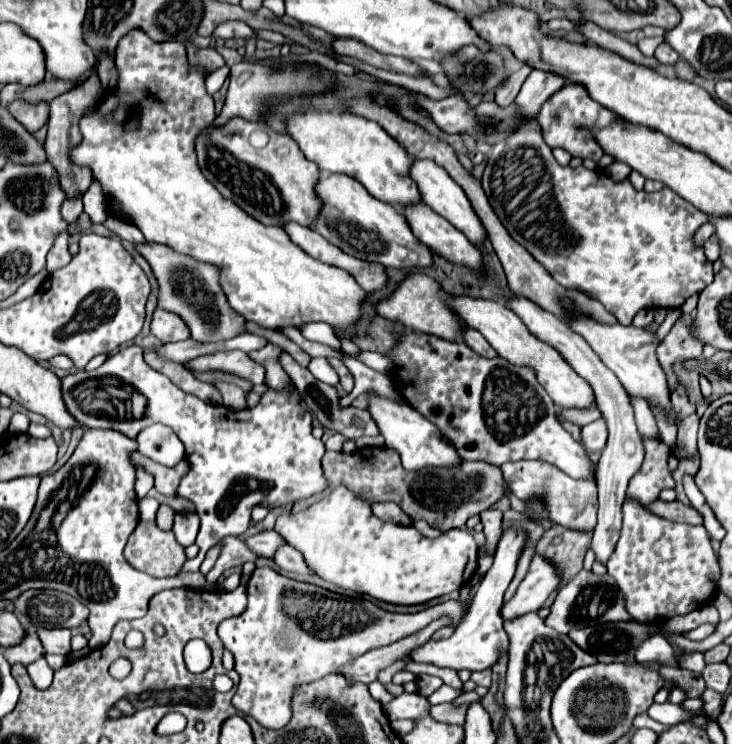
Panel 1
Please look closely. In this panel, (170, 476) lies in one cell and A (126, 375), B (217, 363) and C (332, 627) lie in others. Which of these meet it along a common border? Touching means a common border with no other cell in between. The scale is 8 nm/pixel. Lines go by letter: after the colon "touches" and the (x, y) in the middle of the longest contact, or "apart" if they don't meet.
A: touches (183, 476)
B: apart
C: apart

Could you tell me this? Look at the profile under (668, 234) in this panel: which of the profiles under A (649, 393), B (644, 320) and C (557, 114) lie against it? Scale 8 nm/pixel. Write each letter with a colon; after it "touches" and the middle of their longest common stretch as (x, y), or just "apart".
A: touches (623, 324)
B: touches (638, 311)
C: touches (539, 112)

